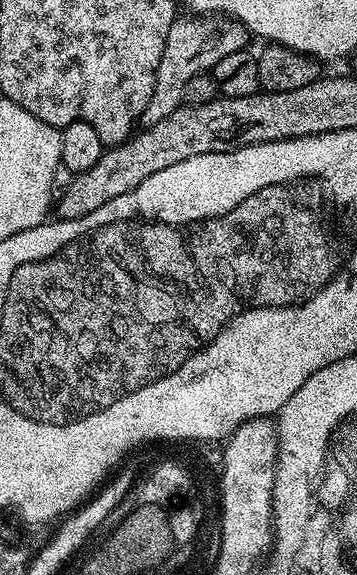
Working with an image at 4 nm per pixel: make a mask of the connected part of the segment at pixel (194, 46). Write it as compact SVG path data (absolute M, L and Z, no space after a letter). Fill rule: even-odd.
M177 18L171 23L169 38L165 38L165 50L161 54L161 62L157 66L157 78L153 82L153 94L149 97L149 106L145 106L143 111L142 123L144 125L161 122L161 118L169 118L169 114L173 114L173 110L183 107L185 82L189 82L189 78L210 73L211 69L217 66L217 62L221 62L221 58L226 58L228 54L234 52L242 52L248 47L249 33L246 26L239 23L238 20L230 18L191 19L195 20Z

